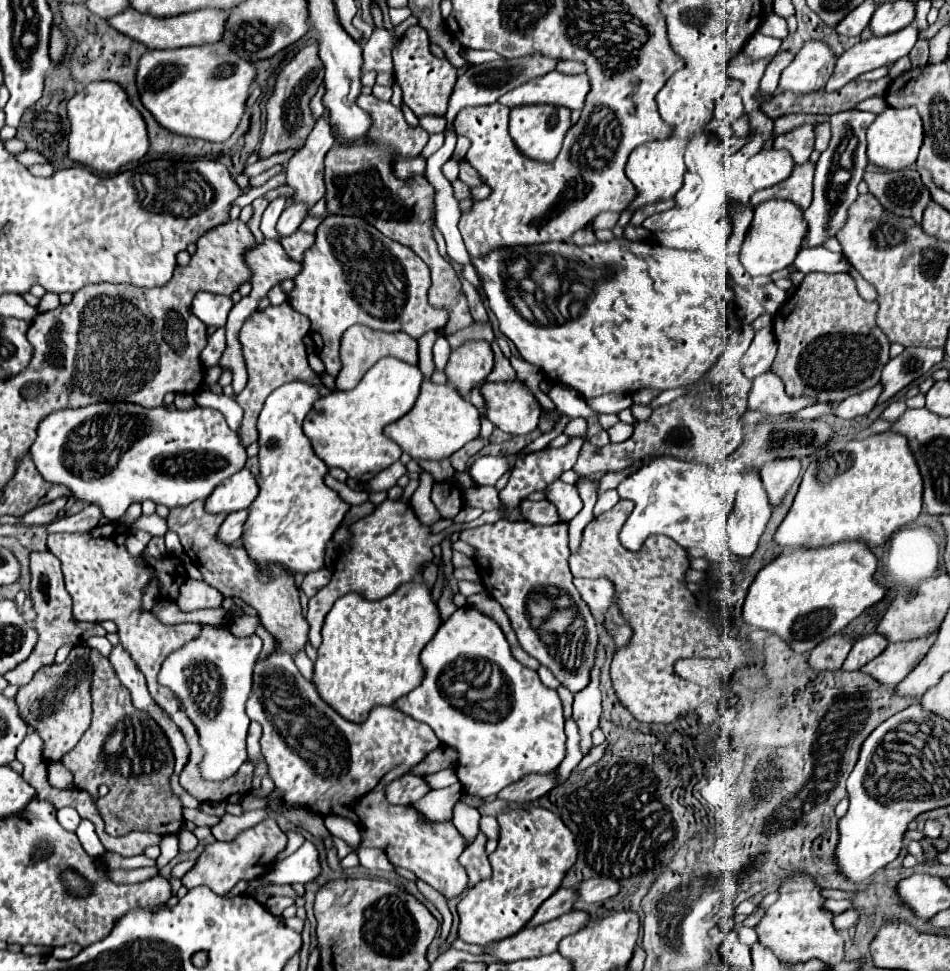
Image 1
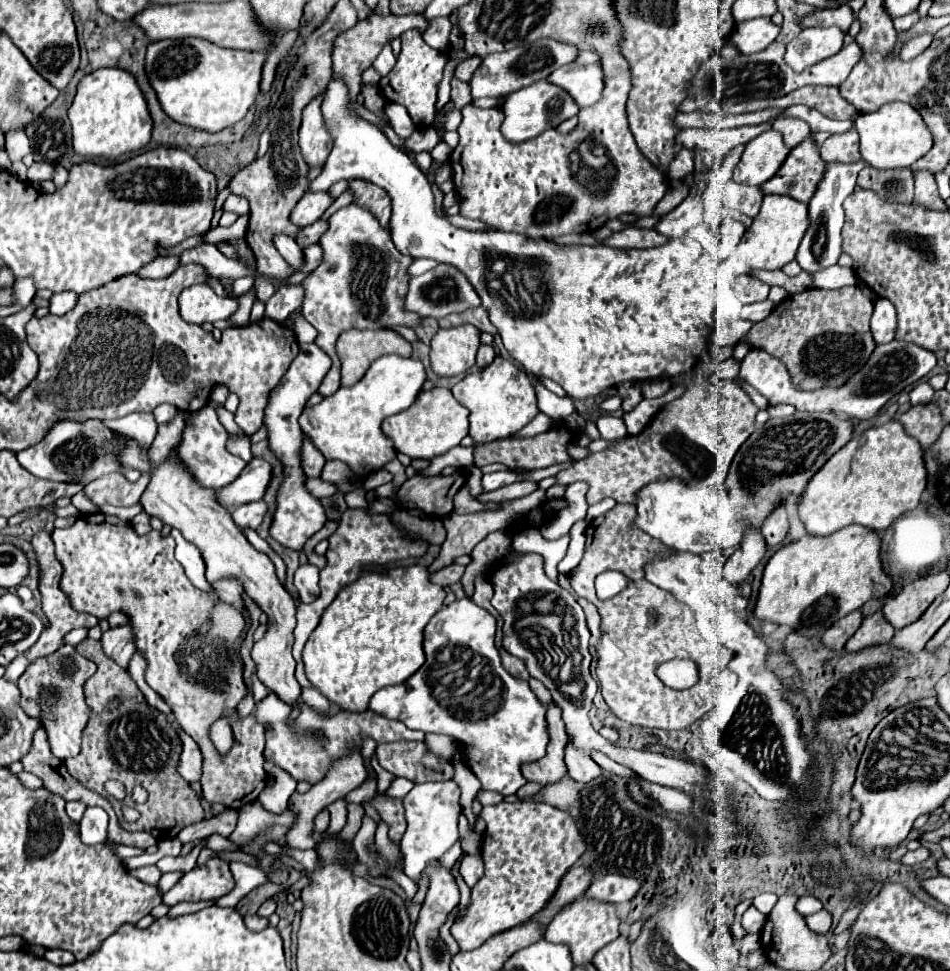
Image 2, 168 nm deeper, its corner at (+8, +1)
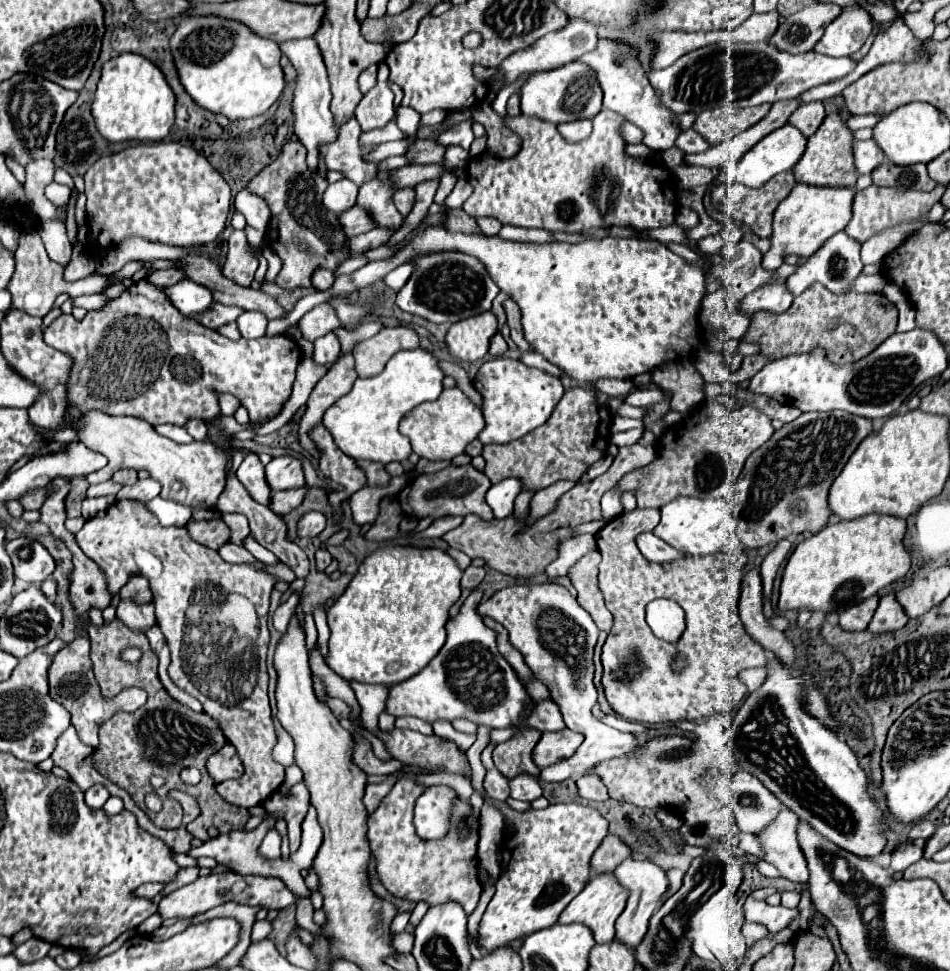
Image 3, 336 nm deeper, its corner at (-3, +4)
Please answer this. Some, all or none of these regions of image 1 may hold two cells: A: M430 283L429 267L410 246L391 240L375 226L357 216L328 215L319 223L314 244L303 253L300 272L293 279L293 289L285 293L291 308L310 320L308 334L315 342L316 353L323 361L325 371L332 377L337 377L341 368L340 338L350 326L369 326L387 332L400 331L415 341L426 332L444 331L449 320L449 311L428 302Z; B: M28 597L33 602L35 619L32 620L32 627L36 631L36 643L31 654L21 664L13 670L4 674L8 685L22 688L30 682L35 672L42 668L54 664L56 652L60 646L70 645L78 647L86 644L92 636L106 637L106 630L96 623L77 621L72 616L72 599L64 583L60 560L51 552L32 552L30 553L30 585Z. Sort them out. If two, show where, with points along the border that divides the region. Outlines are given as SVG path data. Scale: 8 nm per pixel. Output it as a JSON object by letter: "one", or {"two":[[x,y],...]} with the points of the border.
{"A":"one","B":"one"}

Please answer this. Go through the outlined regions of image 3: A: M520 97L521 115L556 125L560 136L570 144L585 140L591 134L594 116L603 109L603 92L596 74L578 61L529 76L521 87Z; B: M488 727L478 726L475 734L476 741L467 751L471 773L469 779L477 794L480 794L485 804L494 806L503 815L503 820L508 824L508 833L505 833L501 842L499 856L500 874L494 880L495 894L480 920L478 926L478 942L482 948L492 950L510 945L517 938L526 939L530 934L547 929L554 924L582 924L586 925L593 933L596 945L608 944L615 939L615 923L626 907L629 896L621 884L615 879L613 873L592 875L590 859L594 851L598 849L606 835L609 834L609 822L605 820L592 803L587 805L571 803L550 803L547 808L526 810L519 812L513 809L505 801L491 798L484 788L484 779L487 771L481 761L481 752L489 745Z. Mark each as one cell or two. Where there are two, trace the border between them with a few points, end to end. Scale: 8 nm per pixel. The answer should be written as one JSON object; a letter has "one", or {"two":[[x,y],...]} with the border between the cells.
{"A":{"two":[[592,119],[583,117],[573,121],[564,121],[556,125]]},"B":{"two":[[592,875],[558,915],[557,923]]}}

